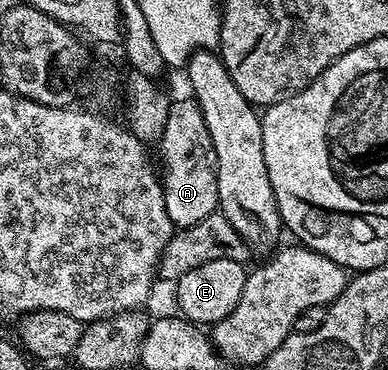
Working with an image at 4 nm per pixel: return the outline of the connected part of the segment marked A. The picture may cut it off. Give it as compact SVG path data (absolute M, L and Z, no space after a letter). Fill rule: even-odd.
M194 98L175 99L168 113L164 135L157 142L159 155L163 158L161 163L161 182L163 184L163 196L165 197L165 209L169 213L169 221L179 229L197 225L209 213L217 210L219 194L217 193L217 153L213 149L213 137L209 137L209 129L205 125L205 117L201 113L199 104Z

